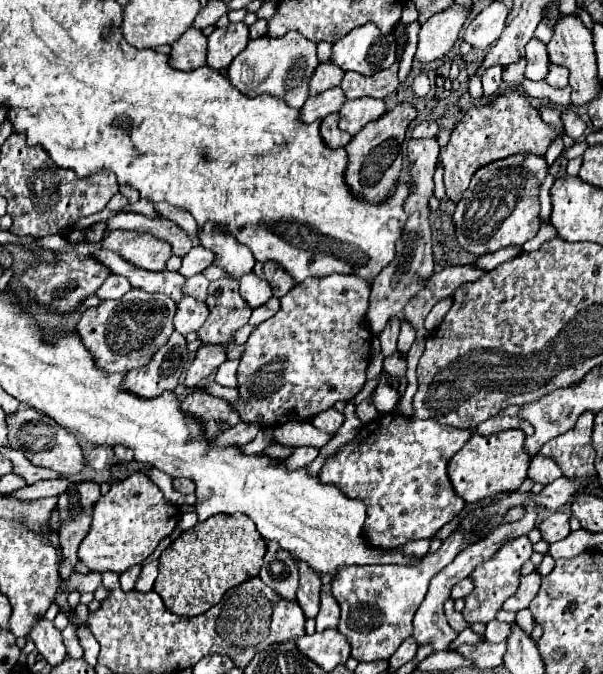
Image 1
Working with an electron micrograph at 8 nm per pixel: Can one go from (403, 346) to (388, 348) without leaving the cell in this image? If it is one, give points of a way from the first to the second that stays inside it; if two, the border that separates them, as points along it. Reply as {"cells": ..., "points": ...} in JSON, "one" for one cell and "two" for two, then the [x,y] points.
{"cells":"two","points":[[399,351],[397,347],[398,336],[401,330],[401,325],[403,324],[403,320]]}

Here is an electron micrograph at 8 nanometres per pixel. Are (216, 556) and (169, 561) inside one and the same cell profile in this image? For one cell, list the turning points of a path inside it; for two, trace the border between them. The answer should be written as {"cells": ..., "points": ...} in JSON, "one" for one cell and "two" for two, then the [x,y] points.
{"cells":"one","points":[[197,562]]}

